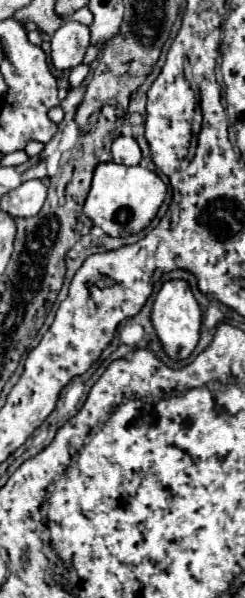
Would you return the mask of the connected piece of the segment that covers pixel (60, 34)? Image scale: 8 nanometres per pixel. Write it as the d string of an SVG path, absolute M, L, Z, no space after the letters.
M64 21L62 27L50 39L52 63L56 69L74 69L82 63L90 45L90 27L78 21Z

